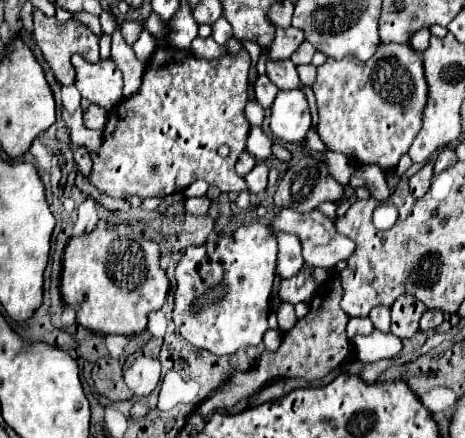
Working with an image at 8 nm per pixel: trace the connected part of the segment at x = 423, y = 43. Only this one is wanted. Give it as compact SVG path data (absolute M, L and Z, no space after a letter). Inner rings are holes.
M417 29L417 31L413 33L409 45L411 45L417 53L423 53L423 51L427 49L427 45L429 45L429 37L431 37L429 29Z

